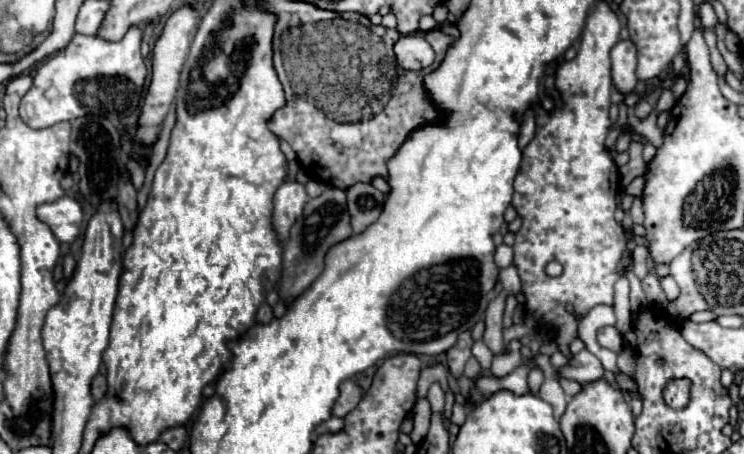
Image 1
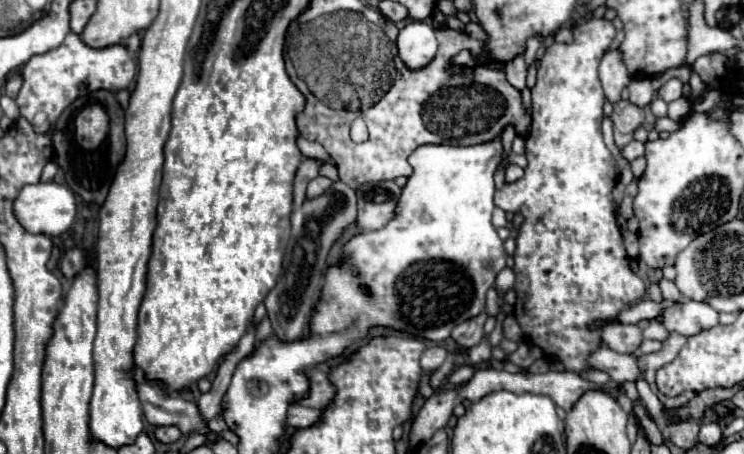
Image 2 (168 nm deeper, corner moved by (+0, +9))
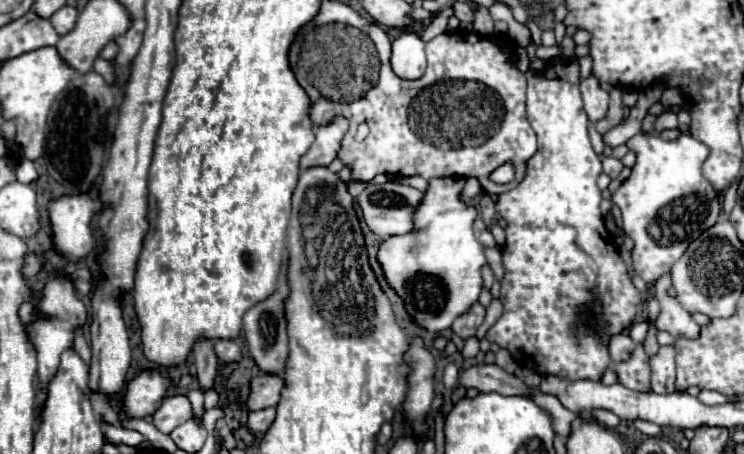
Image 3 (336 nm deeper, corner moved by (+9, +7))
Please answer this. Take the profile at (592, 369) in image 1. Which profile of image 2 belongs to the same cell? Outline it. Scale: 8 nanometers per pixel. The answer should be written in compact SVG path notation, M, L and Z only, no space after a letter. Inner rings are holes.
M601 345L589 355L589 367L605 371L611 381L615 383L625 383L625 381L635 381L641 377L641 371L637 367L637 357L635 355L623 355L607 345Z

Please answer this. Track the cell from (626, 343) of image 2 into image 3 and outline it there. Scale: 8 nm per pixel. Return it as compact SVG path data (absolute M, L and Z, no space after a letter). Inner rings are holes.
M618 333L610 339L610 345L608 345L608 351L610 351L610 357L612 361L616 363L622 363L626 359L630 359L630 353L634 351L636 343L626 335L626 333Z

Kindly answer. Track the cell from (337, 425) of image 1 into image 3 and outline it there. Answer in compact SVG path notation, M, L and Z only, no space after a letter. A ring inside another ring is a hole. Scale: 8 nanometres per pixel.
M266 407L266 409L260 409L260 411L250 411L250 413L248 413L248 423L246 423L246 427L252 429L252 431L256 431L256 433L258 433L258 431L264 433L264 431L268 431L268 427L272 425L274 415L276 415L274 407Z

